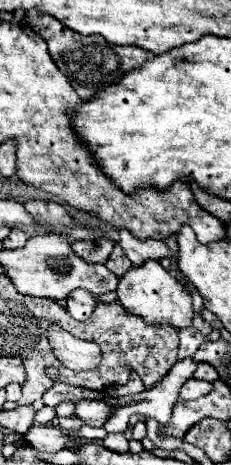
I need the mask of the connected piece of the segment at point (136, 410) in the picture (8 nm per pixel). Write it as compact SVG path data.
M188 357L188 359L178 361L178 363L168 371L168 375L166 375L156 387L146 389L146 391L136 393L136 395L122 397L122 399L110 399L110 403L116 405L116 409L114 409L114 413L110 415L110 419L106 421L104 429L106 429L108 433L124 433L124 431L128 429L128 419L130 419L132 415L152 417L152 419L156 419L160 425L166 425L166 423L172 419L172 407L174 407L174 403L176 403L176 399L178 399L180 387L194 375L194 371L196 371L196 361L194 361L192 357Z

